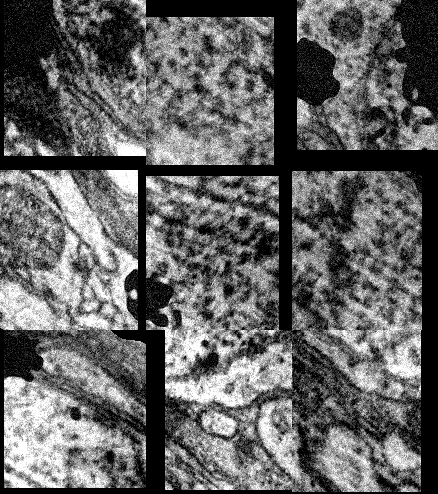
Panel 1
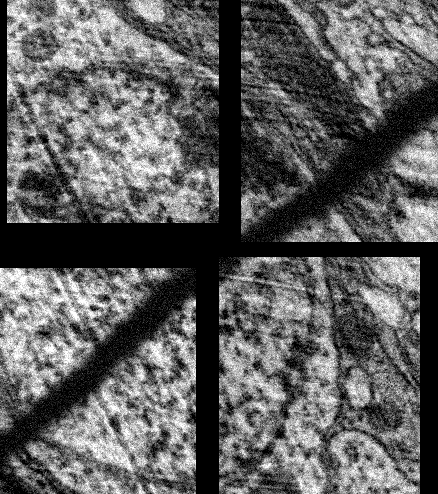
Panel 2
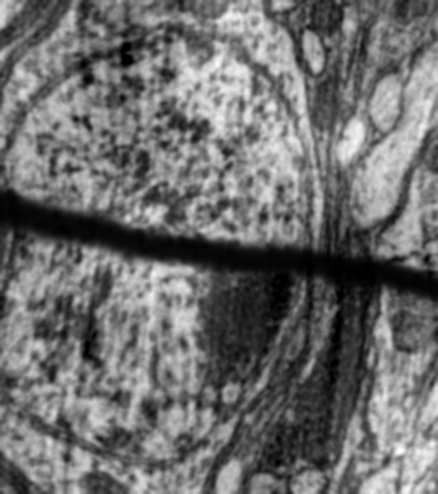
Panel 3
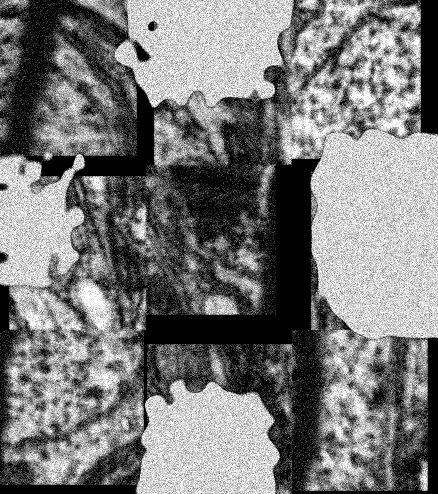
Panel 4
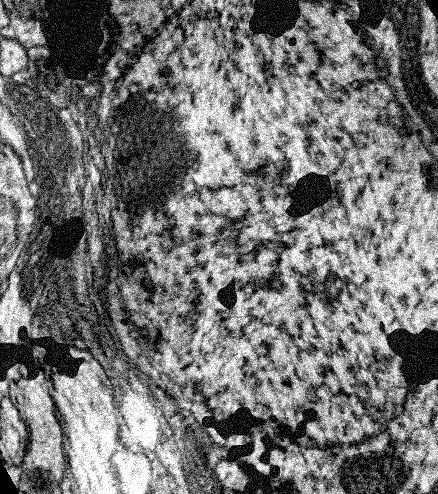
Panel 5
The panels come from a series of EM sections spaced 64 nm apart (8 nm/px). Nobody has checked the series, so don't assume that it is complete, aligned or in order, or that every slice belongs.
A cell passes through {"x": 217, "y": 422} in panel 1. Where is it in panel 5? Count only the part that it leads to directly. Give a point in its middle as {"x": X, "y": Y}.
{"x": 233, "y": 475}

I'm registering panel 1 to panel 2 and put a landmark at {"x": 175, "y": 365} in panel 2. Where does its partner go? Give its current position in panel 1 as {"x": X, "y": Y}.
{"x": 184, "y": 280}

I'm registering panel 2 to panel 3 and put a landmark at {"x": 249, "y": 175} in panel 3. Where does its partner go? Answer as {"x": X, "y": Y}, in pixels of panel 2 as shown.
{"x": 238, "y": 299}

